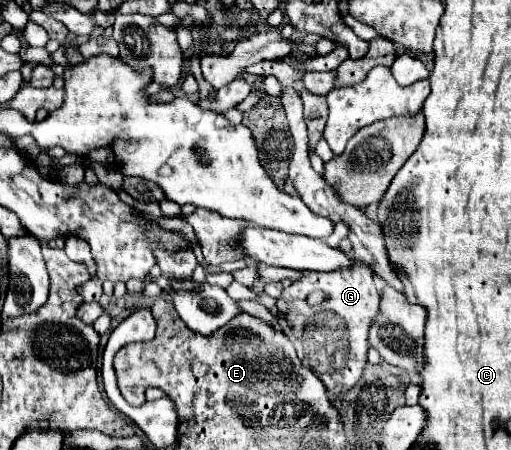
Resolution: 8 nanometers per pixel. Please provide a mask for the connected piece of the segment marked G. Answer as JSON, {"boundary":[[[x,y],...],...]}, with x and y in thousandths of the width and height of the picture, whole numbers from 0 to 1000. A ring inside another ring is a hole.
{"boundary":[[[689,573],[689,596],[661,596],[658,604],[591,604],[591,618],[556,640],[540,671],[552,738],[575,764],[587,804],[634,849],[642,871],[681,871],[705,844],[716,813],[720,733],[744,676],[744,653],[728,613],[732,600],[724,587]],[[614,644],[638,649],[638,667],[607,680],[599,662]]]}

